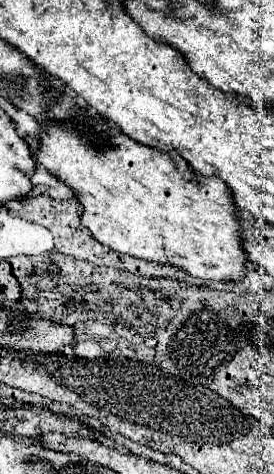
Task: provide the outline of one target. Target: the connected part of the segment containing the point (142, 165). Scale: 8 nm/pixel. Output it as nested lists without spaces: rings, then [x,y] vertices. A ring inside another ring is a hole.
[[[87,117],[87,121],[79,121],[79,127],[77,121],[73,125],[73,119],[69,123],[49,121],[39,135],[35,161],[73,189],[83,207],[81,223],[99,243],[145,261],[177,265],[199,279],[237,281],[243,277],[247,259],[241,249],[241,231],[229,187],[219,177],[195,173],[177,151],[157,151],[127,137],[101,117]]]

